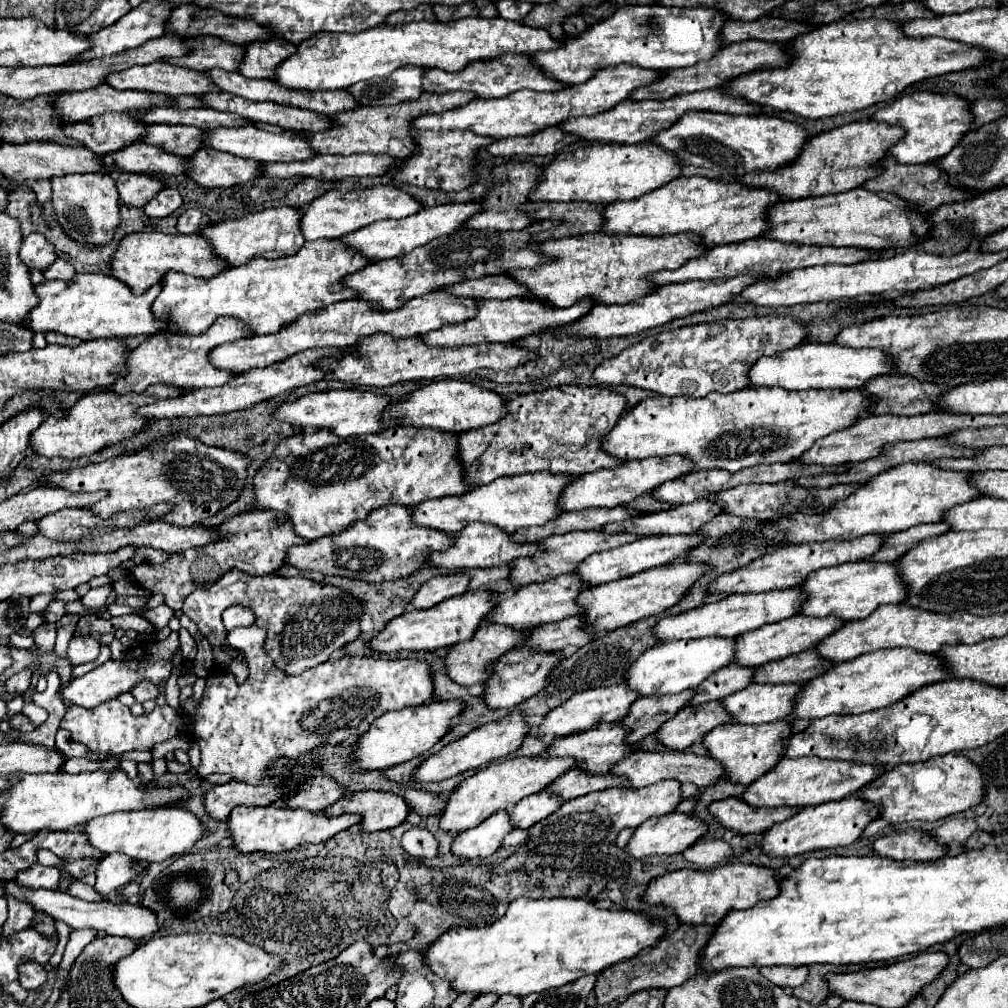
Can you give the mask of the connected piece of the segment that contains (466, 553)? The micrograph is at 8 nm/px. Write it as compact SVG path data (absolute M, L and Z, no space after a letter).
M471 523L467 525L455 543L443 551L443 553L433 553L429 557L429 565L435 567L447 567L447 569L475 569L475 567L497 567L497 565L507 565L519 557L539 553L539 545L529 545L529 543L517 543L511 541L511 537L501 531L497 525L485 525L485 523Z

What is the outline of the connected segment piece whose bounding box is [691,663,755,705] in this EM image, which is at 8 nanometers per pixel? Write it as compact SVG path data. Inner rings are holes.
M737 663L727 665L719 673L713 673L711 677L707 677L707 681L703 681L697 687L697 693L691 699L691 705L701 705L701 703L707 703L707 701L723 699L723 697L735 693L737 689L751 685L753 673L755 673L755 667L743 667L743 665L737 665Z

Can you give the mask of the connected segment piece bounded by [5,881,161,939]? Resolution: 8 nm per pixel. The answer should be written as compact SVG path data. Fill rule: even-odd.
M15 881L5 883L5 891L13 893L17 899L27 899L37 911L47 913L53 919L65 921L71 929L91 927L91 929L97 929L97 931L103 931L103 933L109 933L109 935L121 935L121 937L129 937L129 939L151 937L153 933L157 933L161 929L159 923L157 923L155 911L151 911L151 909L147 909L143 905L133 905L133 903L119 903L119 905L115 905L115 903L111 903L107 899L103 899L99 903L87 903L83 899L71 897L69 893L61 893L61 891L55 891L55 889L53 891L49 891L49 889L37 889L37 891L19 889Z

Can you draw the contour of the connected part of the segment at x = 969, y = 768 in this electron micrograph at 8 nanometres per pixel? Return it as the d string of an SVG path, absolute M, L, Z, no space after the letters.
M943 755L935 757L935 765L945 771L945 783L937 793L929 795L917 795L913 789L913 773L921 767L921 763L911 763L911 765L899 765L891 771L885 771L881 777L875 779L875 783L869 783L861 791L857 791L859 797L871 799L881 807L881 817L887 819L891 825L897 823L907 823L907 821L937 821L955 813L963 813L967 809L973 809L979 805L985 797L985 783L981 777L981 771L977 769L975 763L969 761L965 755Z

